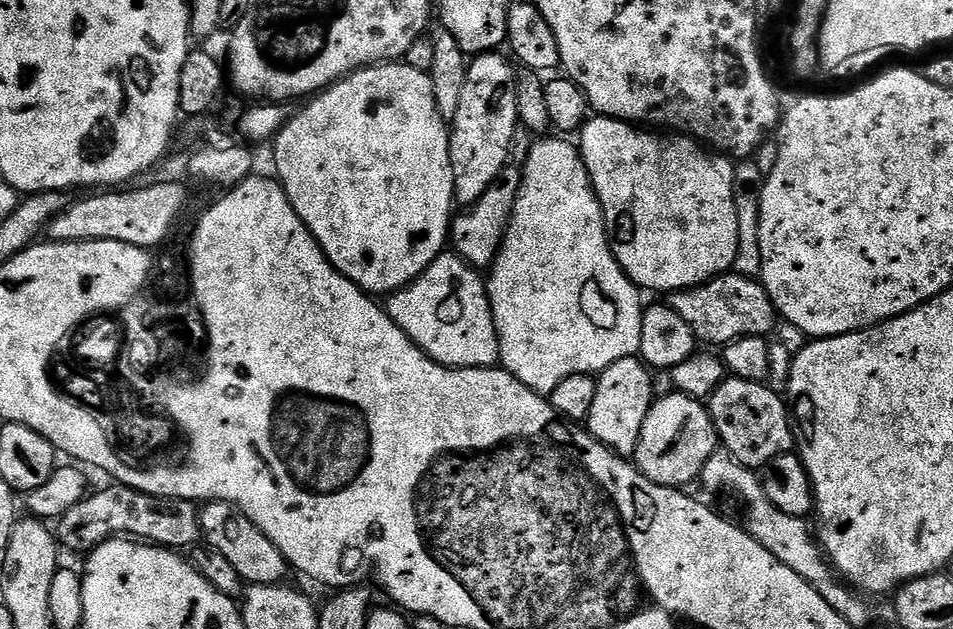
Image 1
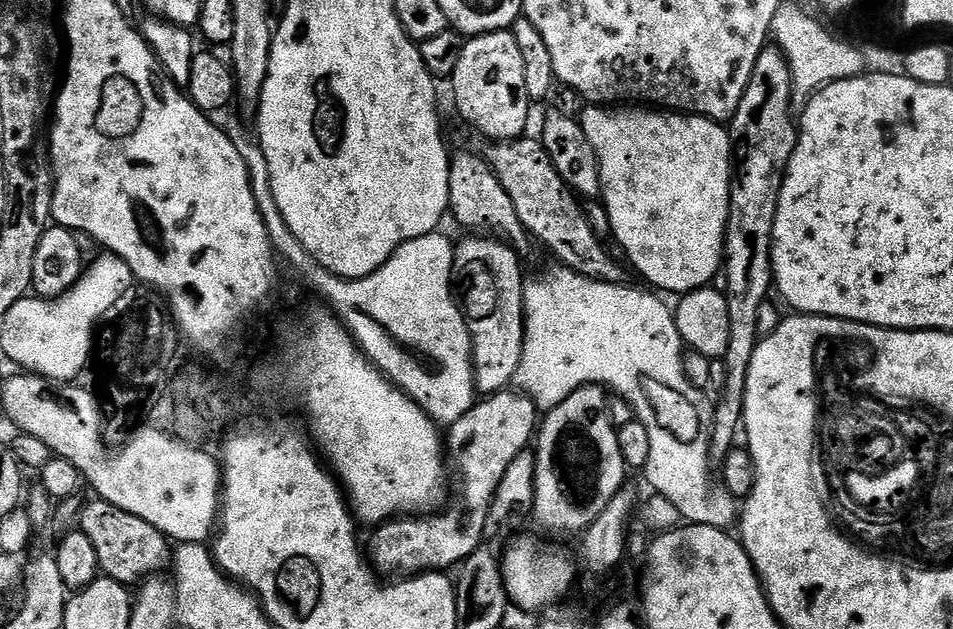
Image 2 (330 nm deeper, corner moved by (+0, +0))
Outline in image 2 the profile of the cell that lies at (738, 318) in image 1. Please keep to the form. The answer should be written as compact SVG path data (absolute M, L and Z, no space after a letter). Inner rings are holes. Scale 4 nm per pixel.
M528 139L493 143L489 147L492 149L486 152L486 159L498 182L502 182L506 194L510 194L510 202L514 202L514 210L529 237L535 243L537 240L538 243L545 244L560 259L557 261L563 267L578 273L582 278L603 284L624 284L625 265L620 265L596 238L584 216L581 203L554 170L550 154L546 154L543 144L539 139Z

